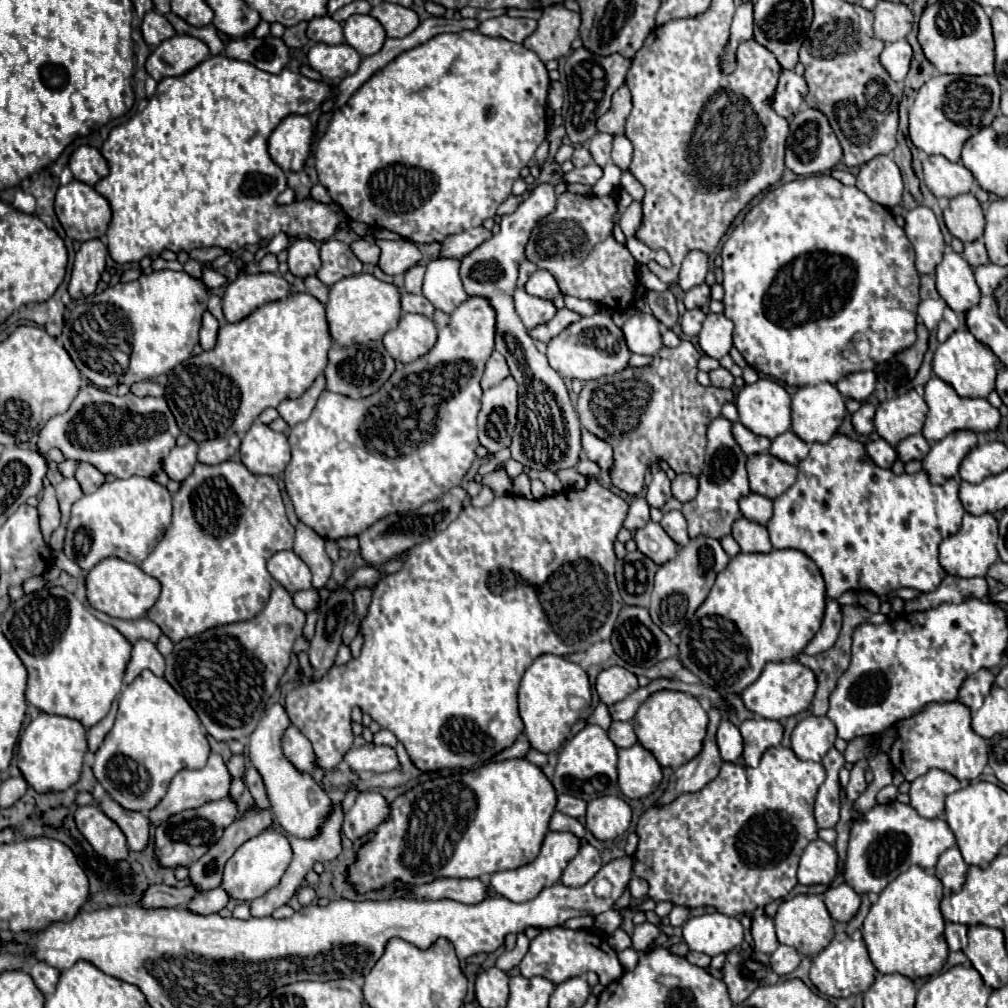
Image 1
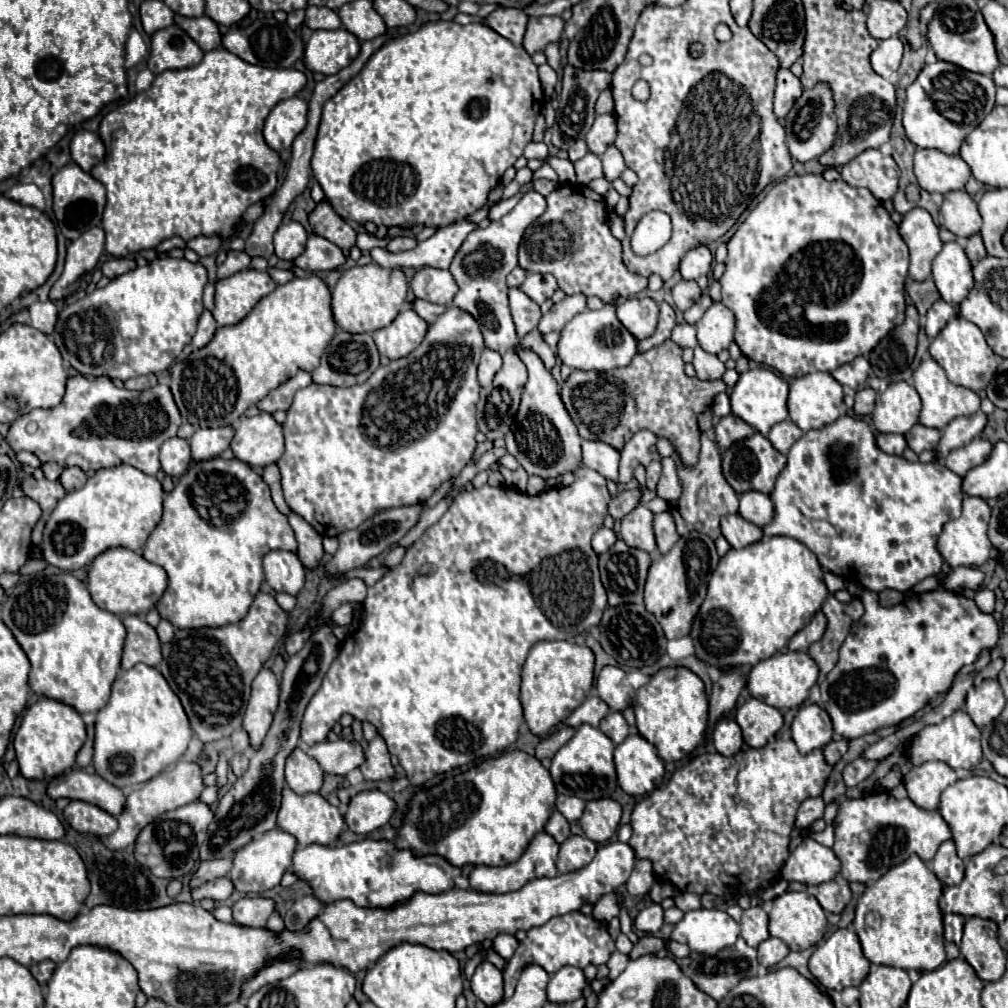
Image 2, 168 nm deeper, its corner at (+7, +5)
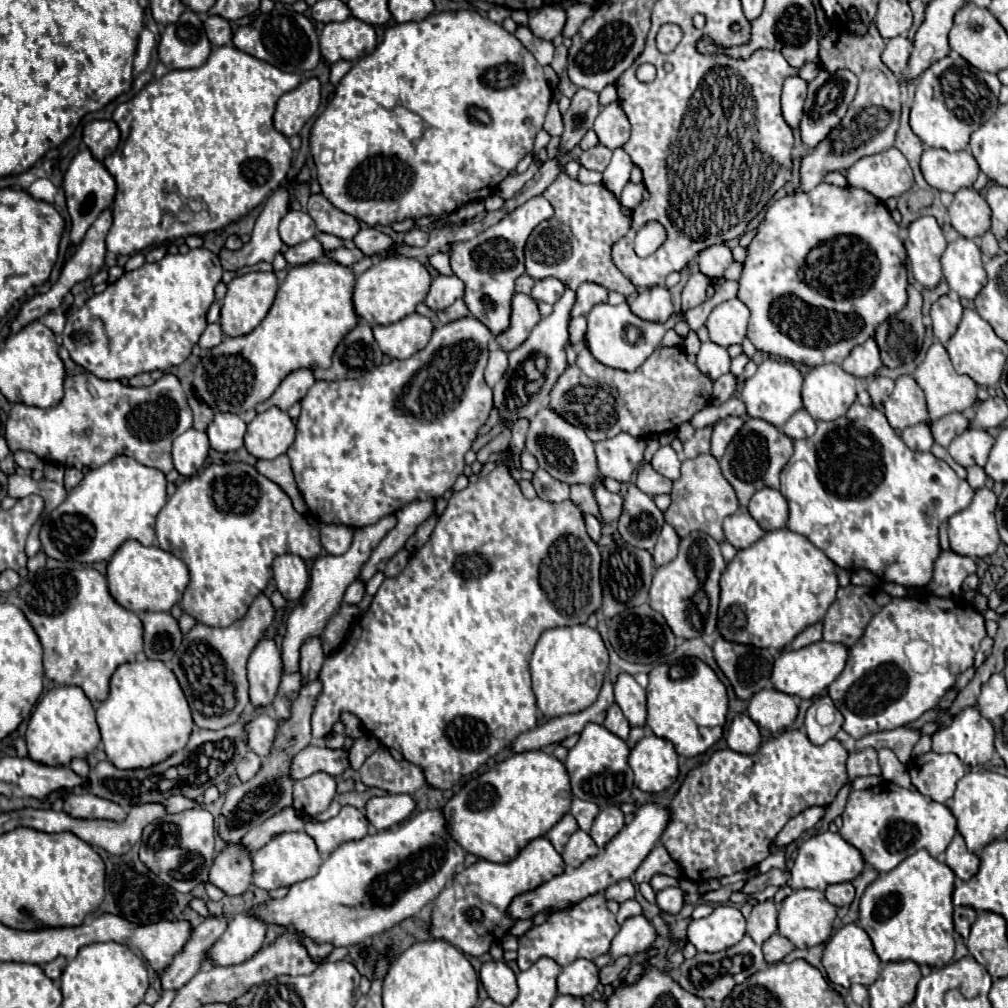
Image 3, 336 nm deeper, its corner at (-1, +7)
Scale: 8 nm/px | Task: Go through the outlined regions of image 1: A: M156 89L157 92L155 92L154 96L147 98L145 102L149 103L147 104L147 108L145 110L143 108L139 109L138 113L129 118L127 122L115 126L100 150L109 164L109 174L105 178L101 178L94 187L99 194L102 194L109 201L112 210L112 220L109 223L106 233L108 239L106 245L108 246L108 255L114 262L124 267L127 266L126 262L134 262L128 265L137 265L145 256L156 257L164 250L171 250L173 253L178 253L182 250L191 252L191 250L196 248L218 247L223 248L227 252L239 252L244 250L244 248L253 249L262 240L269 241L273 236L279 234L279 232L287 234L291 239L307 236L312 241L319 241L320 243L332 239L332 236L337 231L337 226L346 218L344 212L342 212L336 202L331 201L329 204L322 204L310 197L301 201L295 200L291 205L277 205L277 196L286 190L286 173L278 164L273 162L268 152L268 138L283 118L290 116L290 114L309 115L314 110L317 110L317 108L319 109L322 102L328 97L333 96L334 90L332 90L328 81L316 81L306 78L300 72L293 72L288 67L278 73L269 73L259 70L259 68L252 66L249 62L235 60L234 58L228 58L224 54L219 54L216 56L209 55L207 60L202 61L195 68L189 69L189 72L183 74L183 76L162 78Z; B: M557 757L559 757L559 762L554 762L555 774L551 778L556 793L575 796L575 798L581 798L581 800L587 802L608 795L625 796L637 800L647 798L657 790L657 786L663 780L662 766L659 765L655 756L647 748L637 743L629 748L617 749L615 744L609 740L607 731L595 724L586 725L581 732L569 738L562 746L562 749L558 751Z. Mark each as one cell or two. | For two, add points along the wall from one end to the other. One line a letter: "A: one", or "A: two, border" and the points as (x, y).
A: one
B: two, border (618, 749), (616, 764), (617, 785), (621, 795)

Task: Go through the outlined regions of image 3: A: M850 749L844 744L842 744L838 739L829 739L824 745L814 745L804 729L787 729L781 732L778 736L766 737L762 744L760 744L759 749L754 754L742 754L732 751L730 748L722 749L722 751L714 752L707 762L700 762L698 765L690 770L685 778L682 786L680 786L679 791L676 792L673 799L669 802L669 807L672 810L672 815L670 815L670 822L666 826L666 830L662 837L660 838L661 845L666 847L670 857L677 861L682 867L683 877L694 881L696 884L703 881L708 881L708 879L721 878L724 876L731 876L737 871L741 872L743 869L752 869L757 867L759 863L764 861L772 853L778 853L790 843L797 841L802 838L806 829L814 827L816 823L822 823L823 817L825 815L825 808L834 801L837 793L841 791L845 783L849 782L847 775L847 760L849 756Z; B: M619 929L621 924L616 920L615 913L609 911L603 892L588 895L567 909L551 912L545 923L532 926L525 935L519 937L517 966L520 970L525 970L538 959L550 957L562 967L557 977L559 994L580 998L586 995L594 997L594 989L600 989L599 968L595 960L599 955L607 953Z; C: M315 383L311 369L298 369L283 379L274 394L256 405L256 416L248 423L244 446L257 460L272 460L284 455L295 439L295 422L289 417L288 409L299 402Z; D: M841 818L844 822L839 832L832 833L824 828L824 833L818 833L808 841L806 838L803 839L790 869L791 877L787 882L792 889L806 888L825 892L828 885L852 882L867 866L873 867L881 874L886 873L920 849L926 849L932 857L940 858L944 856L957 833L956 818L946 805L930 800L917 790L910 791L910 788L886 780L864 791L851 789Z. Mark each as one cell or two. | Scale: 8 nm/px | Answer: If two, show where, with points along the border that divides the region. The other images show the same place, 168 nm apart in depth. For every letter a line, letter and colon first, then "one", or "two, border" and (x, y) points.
A: two, border (824, 808), (818, 805), (808, 806), (794, 815), (770, 841), (769, 851), (771, 853)
B: two, border (594, 960), (580, 957), (562, 967)
C: two, border (286, 412), (273, 406), (257, 414)
D: two, border (838, 832), (861, 852), (863, 861), (867, 865)

